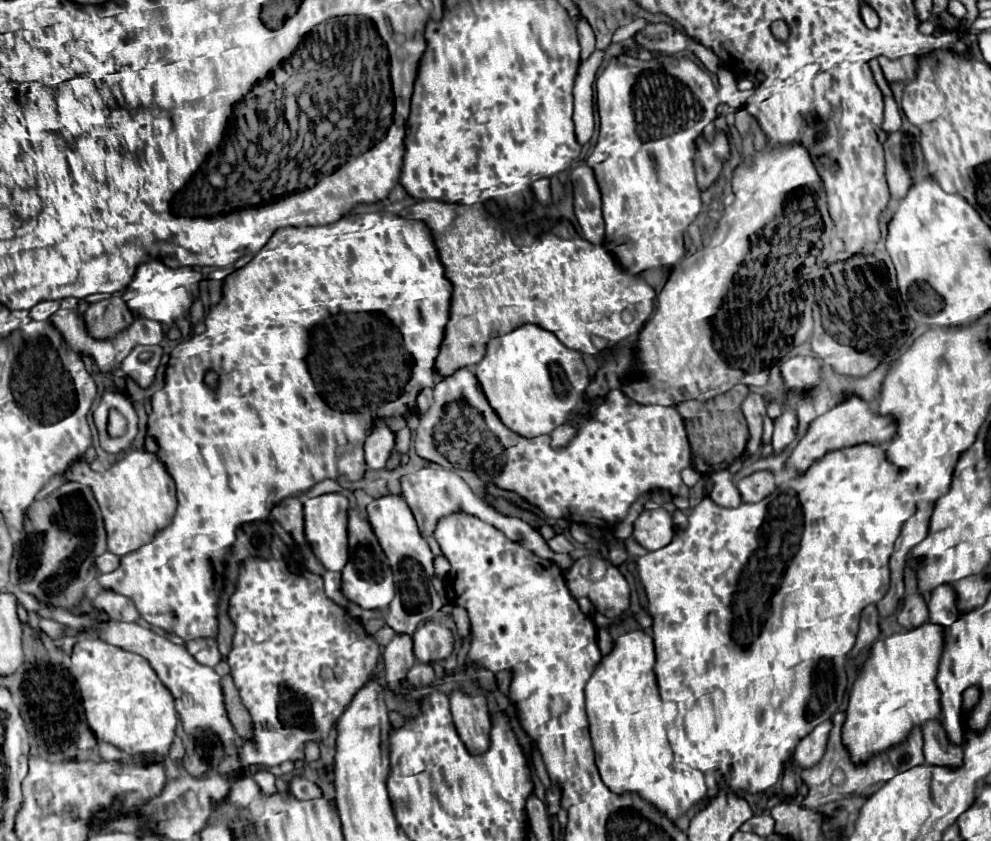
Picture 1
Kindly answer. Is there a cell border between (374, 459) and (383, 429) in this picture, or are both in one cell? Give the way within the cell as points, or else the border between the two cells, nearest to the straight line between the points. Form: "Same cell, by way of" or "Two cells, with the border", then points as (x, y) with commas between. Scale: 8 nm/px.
Same cell, by way of (379, 462)

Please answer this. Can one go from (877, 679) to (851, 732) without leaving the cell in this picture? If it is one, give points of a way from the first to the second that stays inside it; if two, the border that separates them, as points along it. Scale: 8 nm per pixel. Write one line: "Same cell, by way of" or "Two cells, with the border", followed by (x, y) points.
Same cell, by way of (859, 706), (852, 711), (849, 731)

